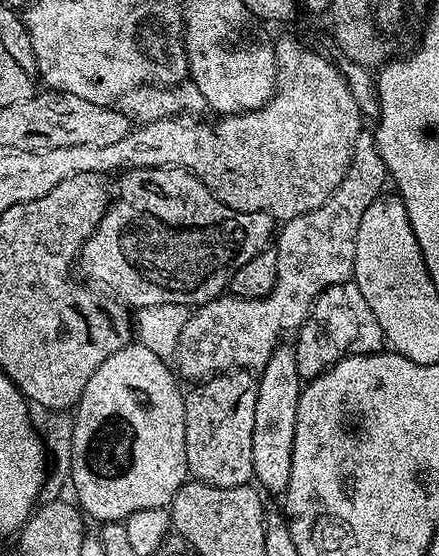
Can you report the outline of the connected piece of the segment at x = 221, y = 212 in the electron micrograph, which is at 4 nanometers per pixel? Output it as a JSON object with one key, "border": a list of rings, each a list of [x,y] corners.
{"border":[[[129,168],[120,176],[123,177],[119,180],[119,193],[116,196],[114,193],[113,199],[108,203],[107,213],[101,218],[97,230],[84,244],[81,260],[82,263],[87,263],[88,274],[97,283],[112,288],[120,296],[116,297],[132,309],[138,310],[162,304],[198,306],[207,304],[210,300],[220,299],[228,291],[233,274],[237,274],[237,270],[241,270],[241,266],[245,266],[245,262],[249,262],[249,258],[253,258],[258,252],[268,247],[276,235],[277,221],[274,216],[270,216],[268,212],[238,212],[225,206],[193,173],[187,172],[183,168]]]}

